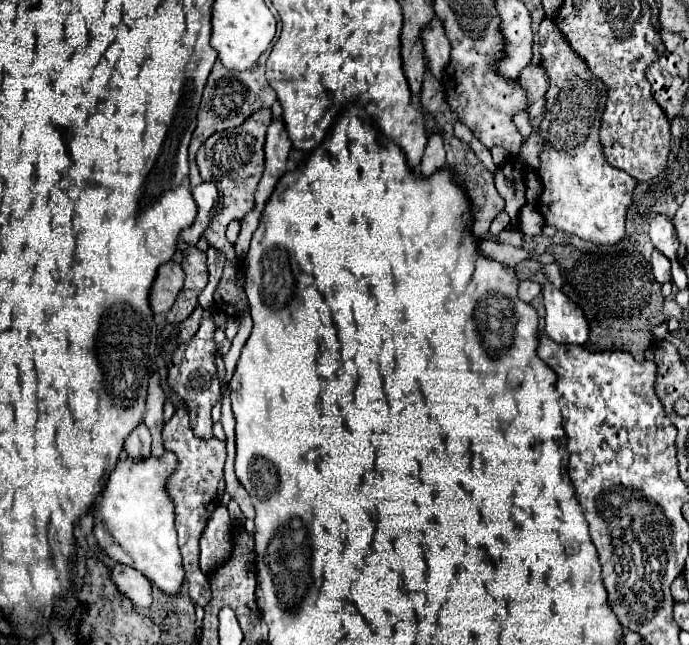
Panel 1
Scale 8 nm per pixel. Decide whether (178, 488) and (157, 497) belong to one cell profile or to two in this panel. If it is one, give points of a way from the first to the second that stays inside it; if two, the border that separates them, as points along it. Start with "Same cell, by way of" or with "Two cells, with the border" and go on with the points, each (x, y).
Two cells, with the border (166, 451), (174, 452), (178, 460), (177, 469), (168, 479), (166, 489), (175, 505), (175, 528), (178, 534), (178, 545), (180, 546), (185, 572)

